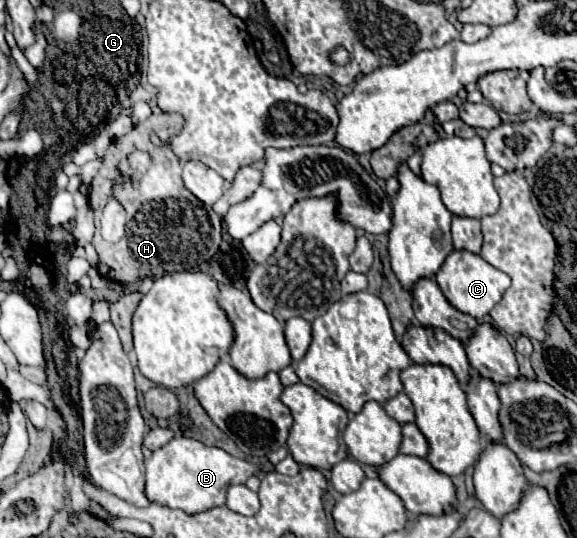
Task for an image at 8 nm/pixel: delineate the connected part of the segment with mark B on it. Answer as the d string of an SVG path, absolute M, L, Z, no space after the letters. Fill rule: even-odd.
M174 437L164 447L152 451L146 459L146 487L144 493L150 503L182 509L188 515L226 505L226 491L234 483L246 483L254 475L254 465L228 455L224 449L206 447L190 437Z

